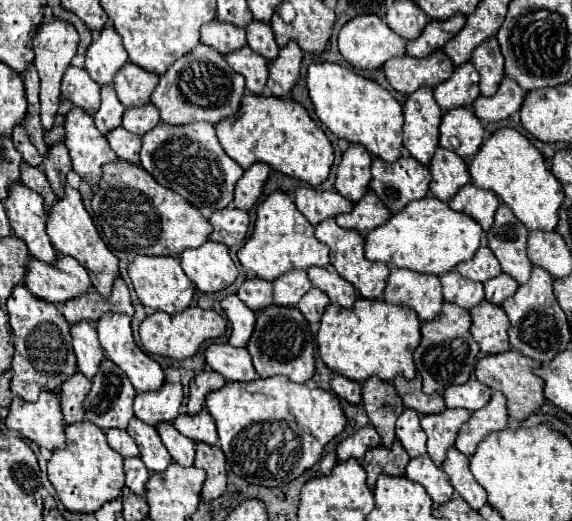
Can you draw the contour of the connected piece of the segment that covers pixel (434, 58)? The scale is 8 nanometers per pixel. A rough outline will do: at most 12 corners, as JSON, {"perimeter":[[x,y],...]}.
{"perimeter":[[443,51],[409,55],[383,67],[391,87],[411,95],[437,87],[453,73]]}

